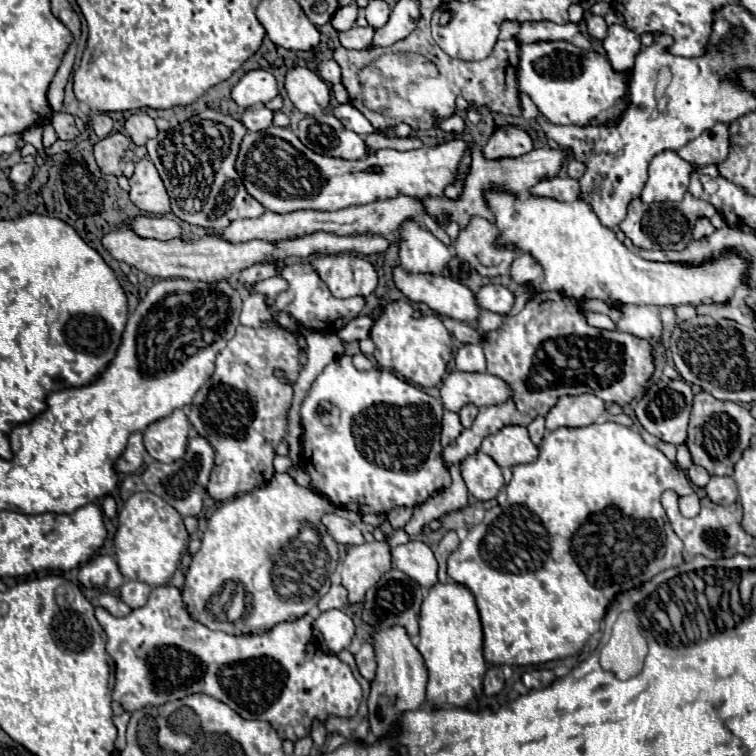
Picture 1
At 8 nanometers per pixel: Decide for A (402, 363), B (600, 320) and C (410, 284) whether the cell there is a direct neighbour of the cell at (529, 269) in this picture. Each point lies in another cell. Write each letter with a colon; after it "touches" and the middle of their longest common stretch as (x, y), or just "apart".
A: apart
B: apart
C: apart

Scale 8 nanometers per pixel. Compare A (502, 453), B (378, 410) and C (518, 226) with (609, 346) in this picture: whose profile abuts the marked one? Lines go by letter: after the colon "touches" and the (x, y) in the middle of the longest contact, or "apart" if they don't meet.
A: touches (494, 433)
B: touches (442, 459)
C: touches (557, 291)

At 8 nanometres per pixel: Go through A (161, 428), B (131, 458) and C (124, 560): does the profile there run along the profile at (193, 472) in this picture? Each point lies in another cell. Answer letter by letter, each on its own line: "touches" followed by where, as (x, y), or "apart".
A: touches (176, 459)
B: touches (135, 472)
C: touches (159, 497)

